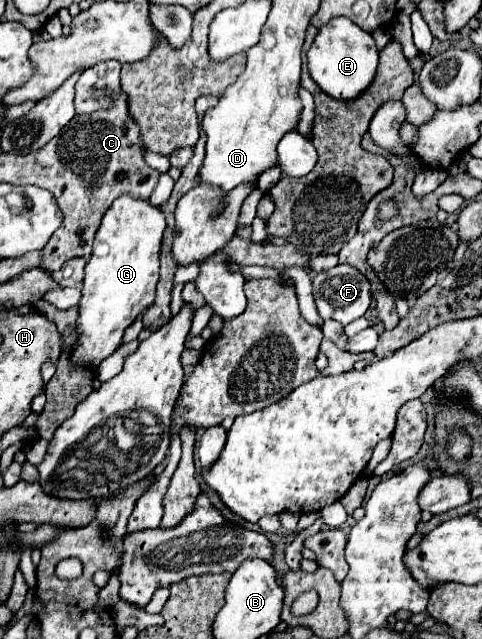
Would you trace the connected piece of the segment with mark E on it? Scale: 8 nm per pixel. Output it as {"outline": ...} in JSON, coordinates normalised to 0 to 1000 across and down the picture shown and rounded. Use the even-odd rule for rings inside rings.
{"outline":[[[693,28],[664,44],[639,78],[639,110],[647,125],[680,150],[722,160],[743,153],[776,125],[784,106],[784,78],[772,53],[751,47],[726,28]]]}

